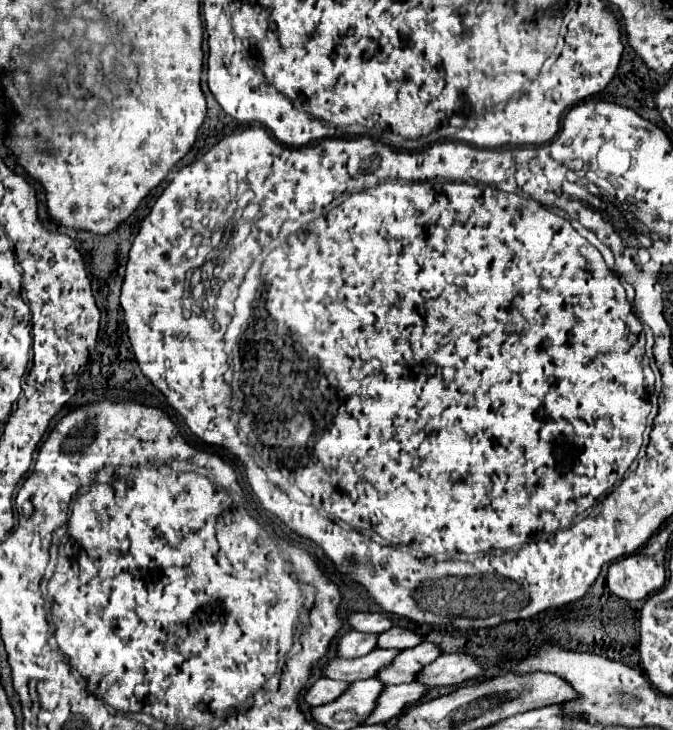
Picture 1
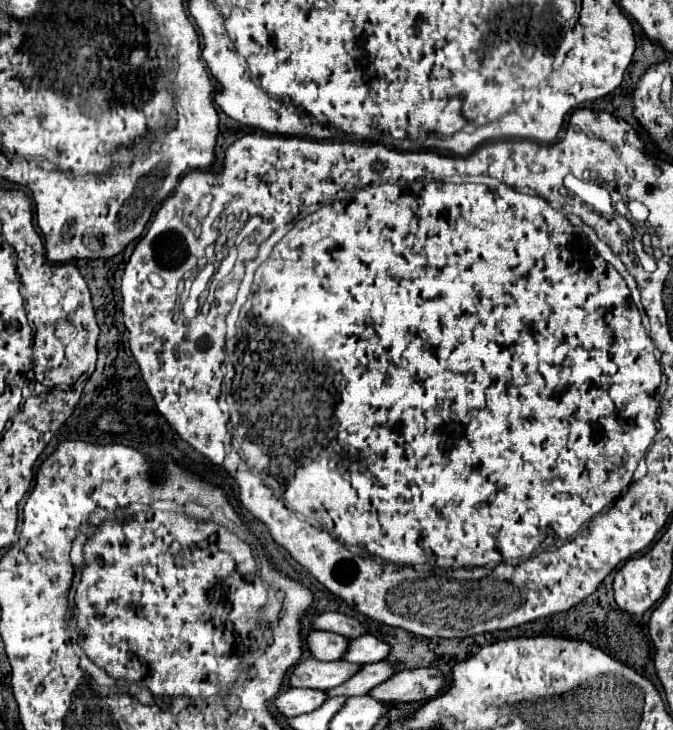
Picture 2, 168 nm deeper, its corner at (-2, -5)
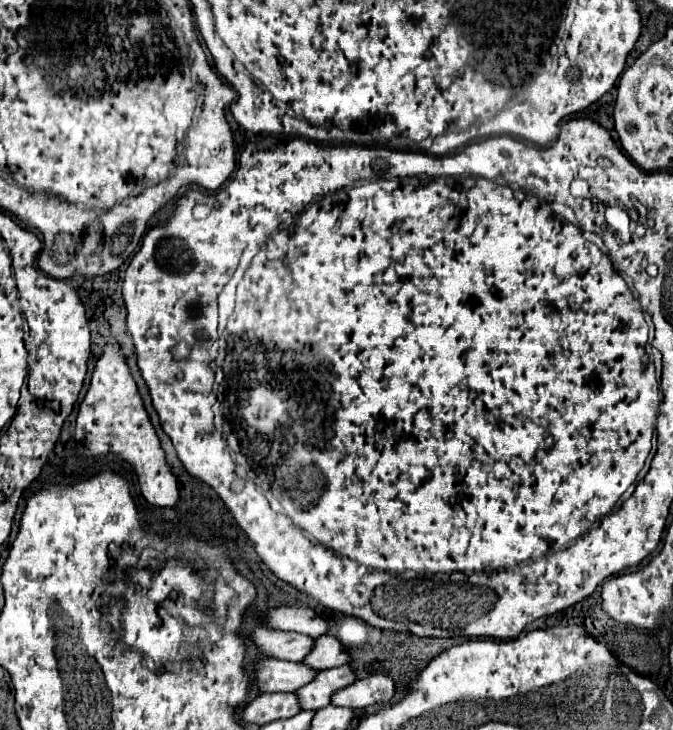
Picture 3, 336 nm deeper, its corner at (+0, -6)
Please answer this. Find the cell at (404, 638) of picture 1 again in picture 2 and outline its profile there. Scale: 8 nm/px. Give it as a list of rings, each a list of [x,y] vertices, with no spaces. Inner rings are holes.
[[[366,633],[362,637],[350,639],[344,659],[350,663],[360,663],[360,665],[376,663],[376,661],[384,661],[390,655],[390,649],[392,647],[386,641]]]

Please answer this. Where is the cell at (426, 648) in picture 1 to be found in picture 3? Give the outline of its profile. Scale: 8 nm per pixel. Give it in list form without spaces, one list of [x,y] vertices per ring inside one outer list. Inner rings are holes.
[[[348,666],[328,668],[328,670],[318,672],[318,676],[316,676],[316,680],[312,680],[312,684],[298,688],[294,694],[300,700],[302,710],[320,710],[330,704],[330,698],[336,690],[352,684],[354,680],[356,680],[356,676]]]

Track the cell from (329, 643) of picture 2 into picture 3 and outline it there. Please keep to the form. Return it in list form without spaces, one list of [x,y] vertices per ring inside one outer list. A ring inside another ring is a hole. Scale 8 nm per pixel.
[[[256,628],[250,634],[250,640],[256,644],[256,648],[262,654],[290,662],[302,662],[314,644],[310,636],[296,632],[280,632],[270,628]]]

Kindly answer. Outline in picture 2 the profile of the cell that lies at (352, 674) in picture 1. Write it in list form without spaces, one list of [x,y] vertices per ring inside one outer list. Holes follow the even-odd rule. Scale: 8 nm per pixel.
[[[306,659],[300,665],[296,665],[290,685],[292,687],[312,687],[312,689],[322,689],[328,691],[330,687],[338,687],[338,683],[344,683],[358,671],[356,663],[346,663],[342,661],[318,661],[318,659]]]

